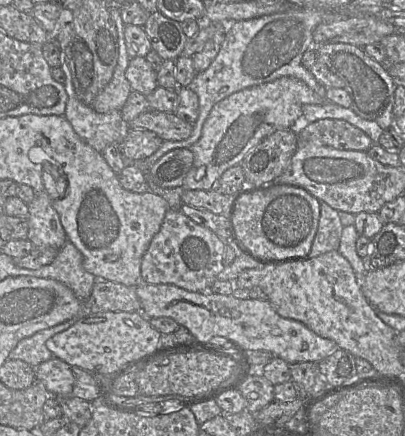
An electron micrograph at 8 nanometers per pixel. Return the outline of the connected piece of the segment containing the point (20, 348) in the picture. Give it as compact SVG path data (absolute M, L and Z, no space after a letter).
M80 317L62 322L56 326L36 332L30 337L23 338L9 353L8 359L23 360L32 367L55 358L53 353L46 347L46 341L57 333L68 329Z

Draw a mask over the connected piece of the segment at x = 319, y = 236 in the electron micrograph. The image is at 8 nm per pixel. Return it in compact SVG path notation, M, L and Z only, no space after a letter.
M321 201L317 232L310 252L303 258L313 258L329 251L338 250L343 227L338 210Z

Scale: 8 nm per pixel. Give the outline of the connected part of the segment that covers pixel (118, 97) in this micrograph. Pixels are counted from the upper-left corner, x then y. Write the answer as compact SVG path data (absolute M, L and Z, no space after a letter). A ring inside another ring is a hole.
M109 8L109 13L118 31L118 61L110 82L89 105L98 113L121 111L132 91L125 76L125 71L130 61L124 36L126 24L121 18L120 9Z

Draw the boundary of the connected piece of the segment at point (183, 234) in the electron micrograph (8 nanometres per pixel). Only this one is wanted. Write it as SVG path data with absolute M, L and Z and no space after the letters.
M170 208L160 230L143 255L142 281L149 284L172 284L193 292L209 292L225 267L226 244L210 229L187 217L180 208Z

